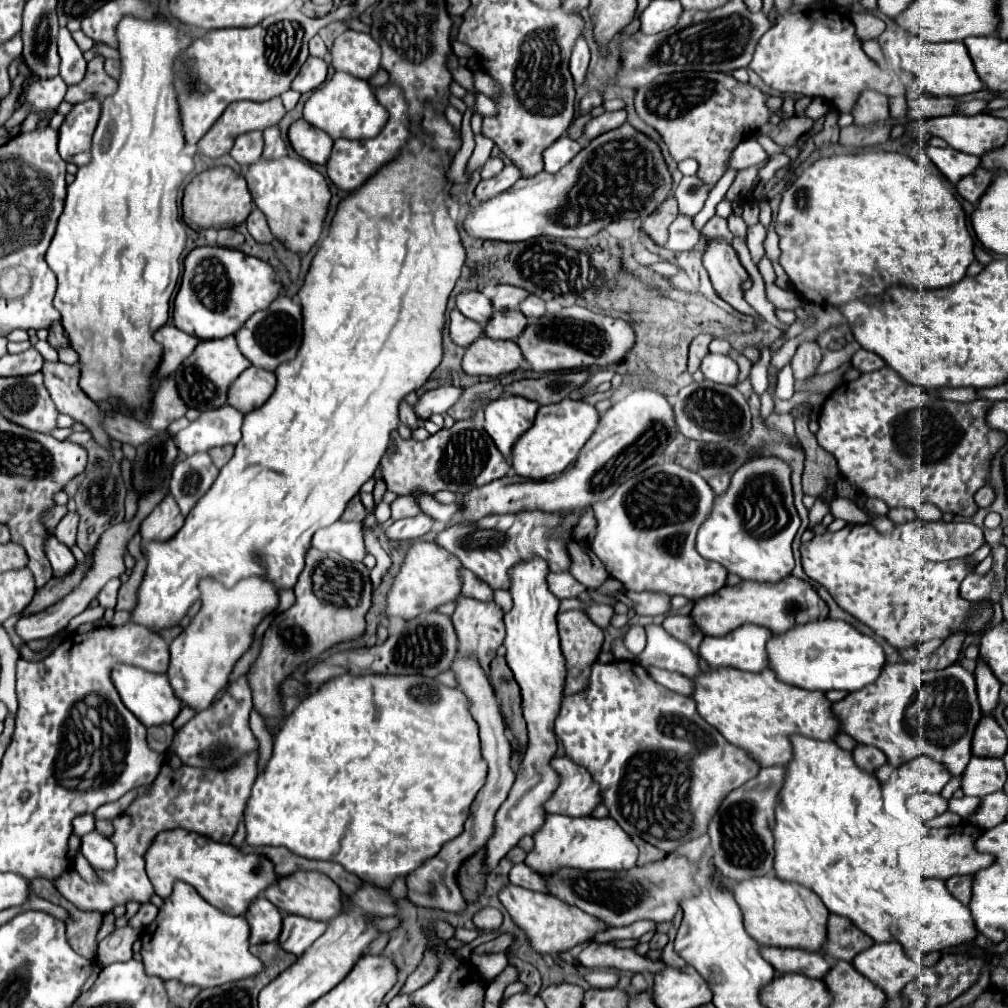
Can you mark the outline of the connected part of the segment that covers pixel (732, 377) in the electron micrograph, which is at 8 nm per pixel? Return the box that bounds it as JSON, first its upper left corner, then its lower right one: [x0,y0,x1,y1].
[700,354,738,386]

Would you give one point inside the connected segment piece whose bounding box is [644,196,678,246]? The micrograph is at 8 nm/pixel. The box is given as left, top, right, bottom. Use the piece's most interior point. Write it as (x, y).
(656, 224)

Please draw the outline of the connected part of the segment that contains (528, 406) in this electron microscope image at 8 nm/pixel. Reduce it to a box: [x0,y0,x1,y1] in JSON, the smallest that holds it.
[484,396,538,460]

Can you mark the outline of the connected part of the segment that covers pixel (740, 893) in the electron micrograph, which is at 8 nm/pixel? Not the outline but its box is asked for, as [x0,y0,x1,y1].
[734,874,828,954]

